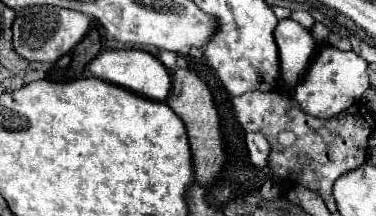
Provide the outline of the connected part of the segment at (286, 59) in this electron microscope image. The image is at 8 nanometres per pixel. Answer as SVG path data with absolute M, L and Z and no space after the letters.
M280 19L274 37L280 55L282 79L286 85L296 85L316 53L316 41L310 31L292 19Z

